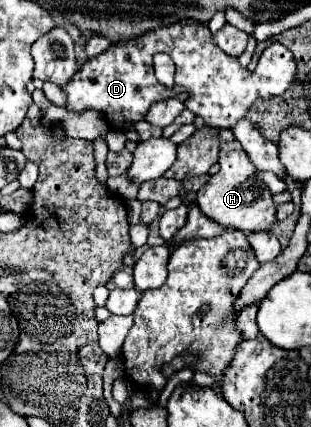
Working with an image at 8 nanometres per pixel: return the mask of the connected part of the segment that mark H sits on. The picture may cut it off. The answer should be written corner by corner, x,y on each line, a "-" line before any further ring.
219,129
221,137
221,153
219,165
221,169
207,181
205,191
199,189
197,203
199,209
213,221
221,225
231,225
241,231
267,231
275,223
275,203
271,199
269,189
255,179
257,167
251,163
247,153
241,149
239,141
235,141
229,129

